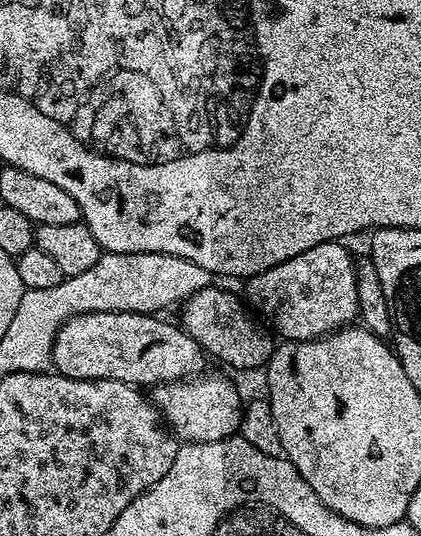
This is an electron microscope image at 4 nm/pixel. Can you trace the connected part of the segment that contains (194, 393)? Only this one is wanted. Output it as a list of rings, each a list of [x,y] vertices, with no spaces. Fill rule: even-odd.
[[[204,372],[202,375],[188,377],[185,381],[166,381],[164,385],[156,385],[150,390],[149,396],[155,403],[164,422],[172,434],[183,443],[217,443],[226,437],[234,437],[239,433],[239,424],[245,408],[244,398],[239,398],[235,385],[227,377],[219,373]]]

